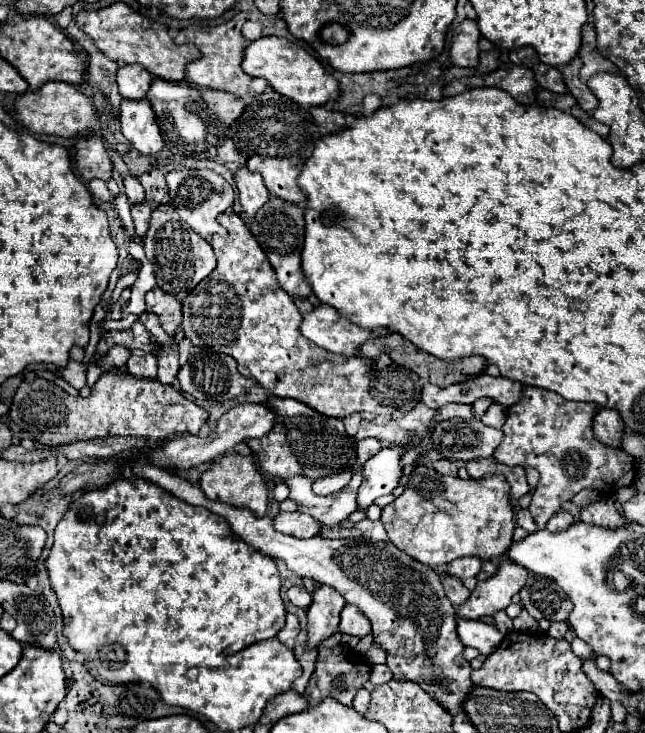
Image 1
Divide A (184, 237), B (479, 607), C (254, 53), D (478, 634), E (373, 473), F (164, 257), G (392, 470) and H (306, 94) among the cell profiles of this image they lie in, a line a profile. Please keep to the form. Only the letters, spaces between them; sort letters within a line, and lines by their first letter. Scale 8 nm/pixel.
A F
B
C H
D
E G

